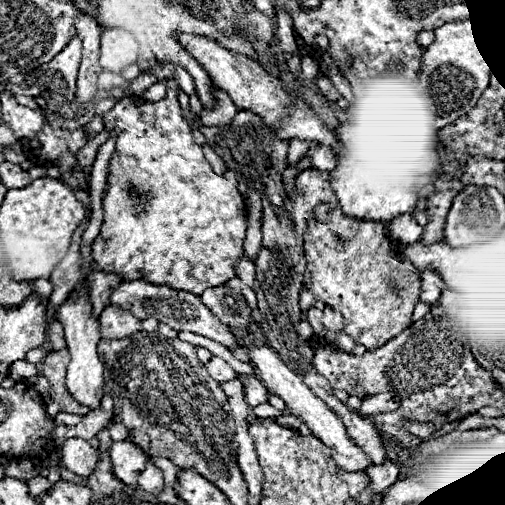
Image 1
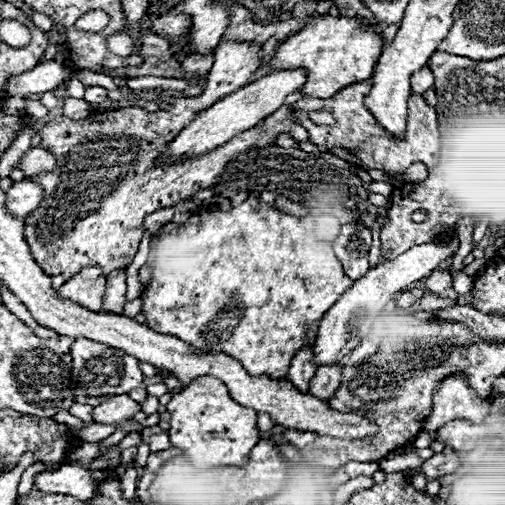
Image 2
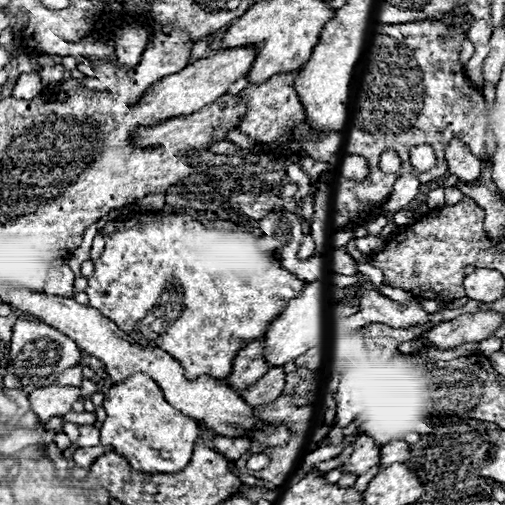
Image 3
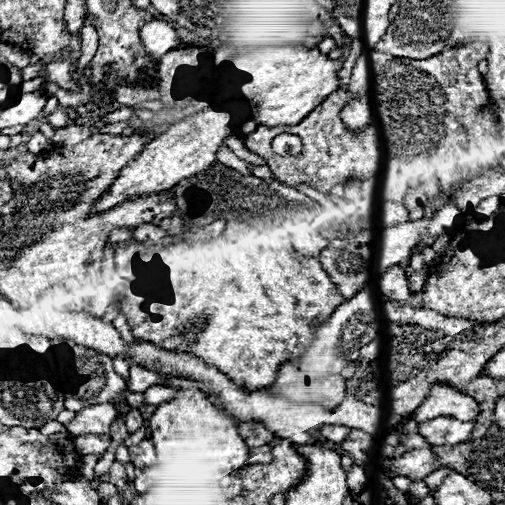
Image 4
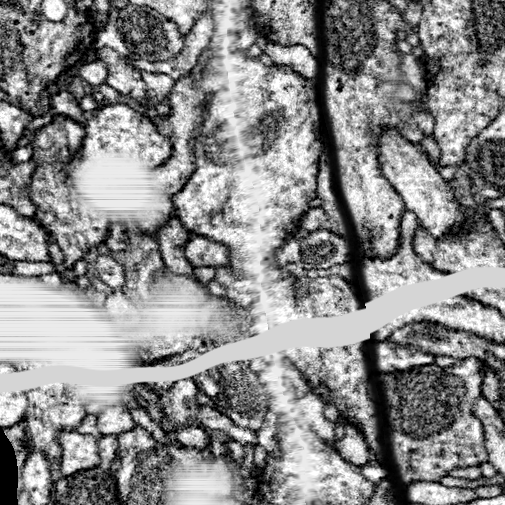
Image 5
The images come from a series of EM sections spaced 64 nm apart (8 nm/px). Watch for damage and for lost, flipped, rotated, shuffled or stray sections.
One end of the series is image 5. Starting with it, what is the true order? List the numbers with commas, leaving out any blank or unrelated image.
5, 3, 2, 4, 1

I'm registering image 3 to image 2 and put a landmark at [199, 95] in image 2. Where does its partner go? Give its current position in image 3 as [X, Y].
[134, 68]

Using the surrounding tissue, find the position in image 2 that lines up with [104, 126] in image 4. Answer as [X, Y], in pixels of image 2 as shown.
[144, 101]

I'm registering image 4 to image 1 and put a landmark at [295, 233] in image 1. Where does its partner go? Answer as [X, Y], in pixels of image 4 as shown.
[271, 193]

